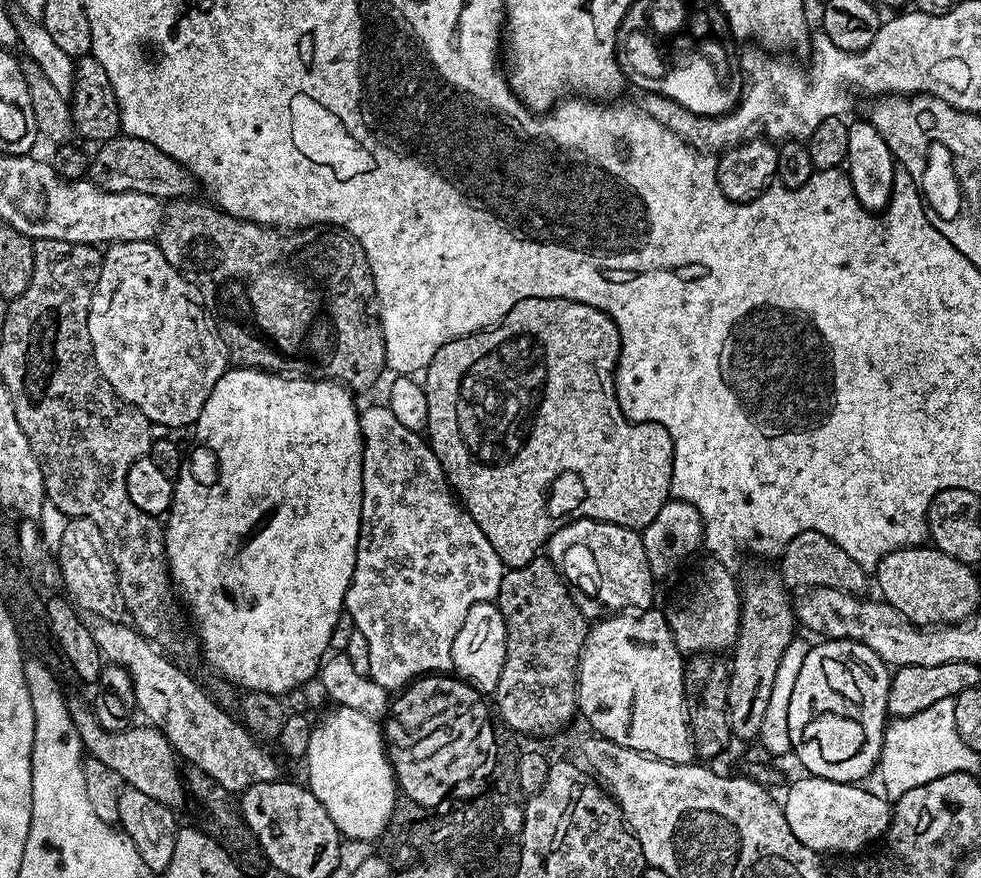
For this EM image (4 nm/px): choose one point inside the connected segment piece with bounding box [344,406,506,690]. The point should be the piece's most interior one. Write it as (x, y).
(421, 565)

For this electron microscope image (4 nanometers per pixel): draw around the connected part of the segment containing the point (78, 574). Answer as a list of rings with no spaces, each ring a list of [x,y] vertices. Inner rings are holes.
[[[85,516],[69,519],[66,530],[63,531],[58,553],[59,579],[64,582],[63,591],[67,599],[81,613],[98,619],[123,621],[126,613],[122,594],[118,590],[118,578],[114,570],[114,562],[108,553],[106,542],[94,526]]]

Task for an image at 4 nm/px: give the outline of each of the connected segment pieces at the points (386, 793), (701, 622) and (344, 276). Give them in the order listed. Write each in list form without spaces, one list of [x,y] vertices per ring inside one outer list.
[[[342,706],[333,707],[331,710],[319,724],[317,722],[312,727],[304,759],[308,772],[306,782],[343,837],[372,842],[385,833],[398,803],[398,785],[388,760],[387,749],[384,747],[383,731],[373,717],[362,714],[361,711]]]
[[[706,556],[706,559],[685,578],[668,608],[665,607],[667,624],[671,628],[672,637],[681,655],[718,654],[735,645],[737,634],[740,632],[742,590],[738,578],[736,580],[732,574],[732,570],[729,565],[724,564],[716,557]]]
[[[181,198],[171,201],[166,208],[166,224],[158,233],[158,243],[166,262],[174,266],[192,283],[193,288],[200,293],[202,303],[208,309],[209,316],[214,321],[214,327],[220,341],[224,343],[225,353],[233,365],[242,368],[261,368],[263,372],[274,372],[277,376],[289,378],[304,378],[309,380],[334,380],[342,382],[344,387],[359,394],[367,388],[372,388],[380,380],[380,375],[386,372],[386,346],[384,345],[384,331],[380,329],[377,313],[374,311],[376,287],[372,271],[368,265],[366,254],[362,246],[350,233],[342,228],[331,226],[317,226],[299,230],[281,230],[267,228],[265,224],[255,224],[249,220],[239,220],[230,214],[221,212],[215,204],[205,202],[200,198]]]

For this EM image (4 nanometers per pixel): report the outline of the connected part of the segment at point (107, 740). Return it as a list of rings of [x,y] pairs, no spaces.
[[[72,698],[68,700],[68,709],[88,756],[98,758],[102,766],[110,766],[110,770],[117,772],[127,787],[142,790],[142,794],[162,802],[168,808],[179,809],[184,796],[186,800],[186,785],[181,769],[176,769],[178,756],[159,729],[151,726],[129,726],[122,732],[107,732],[89,705],[87,708],[82,701]]]

